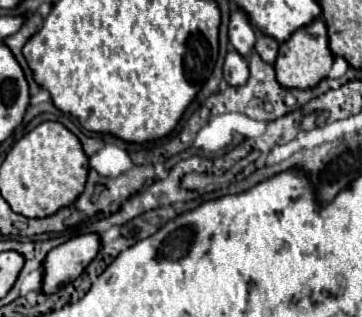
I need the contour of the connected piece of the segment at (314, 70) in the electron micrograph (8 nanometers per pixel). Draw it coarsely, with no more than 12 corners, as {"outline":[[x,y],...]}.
{"outline":[[321,19],[279,45],[281,87],[313,89],[331,71]]}

